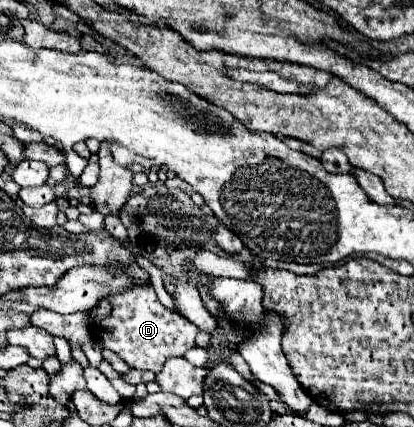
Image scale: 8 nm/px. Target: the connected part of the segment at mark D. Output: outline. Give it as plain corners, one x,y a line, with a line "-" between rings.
148,287
138,289
126,289
122,293
114,293
106,297
112,311
108,319
102,319
92,329
94,341
100,345
100,349
114,351
122,361
126,361
128,367
160,373
162,365
170,357
182,357
188,349
196,347
196,331
198,327
190,323
186,317
182,317
176,311
166,309
158,297
156,291

